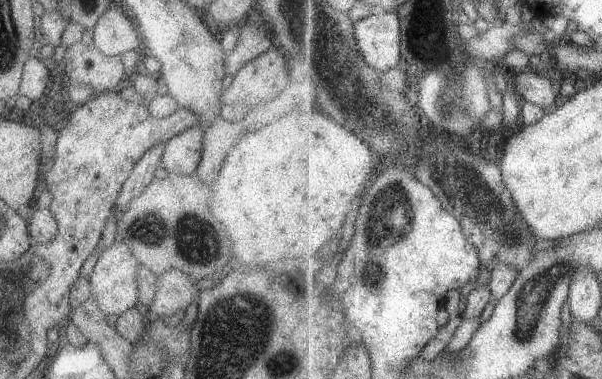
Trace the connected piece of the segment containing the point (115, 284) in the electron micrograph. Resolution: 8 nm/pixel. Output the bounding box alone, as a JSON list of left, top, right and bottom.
[86,240,140,316]

